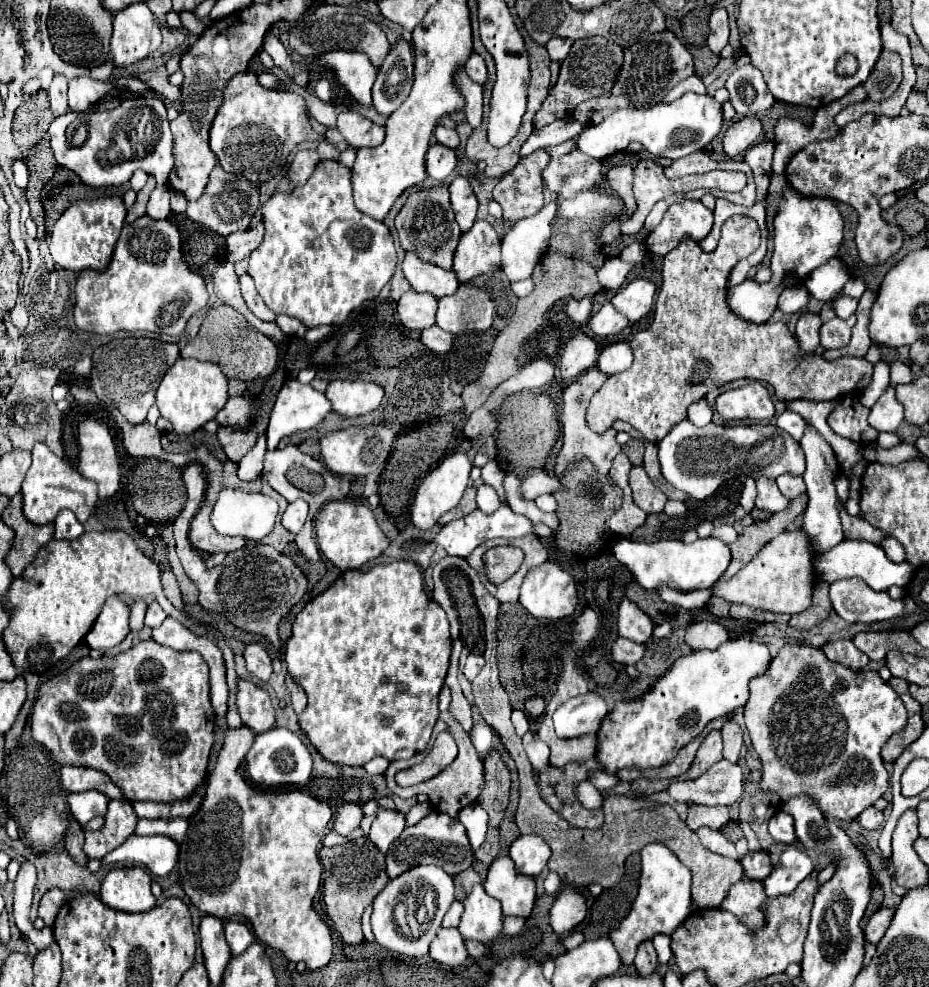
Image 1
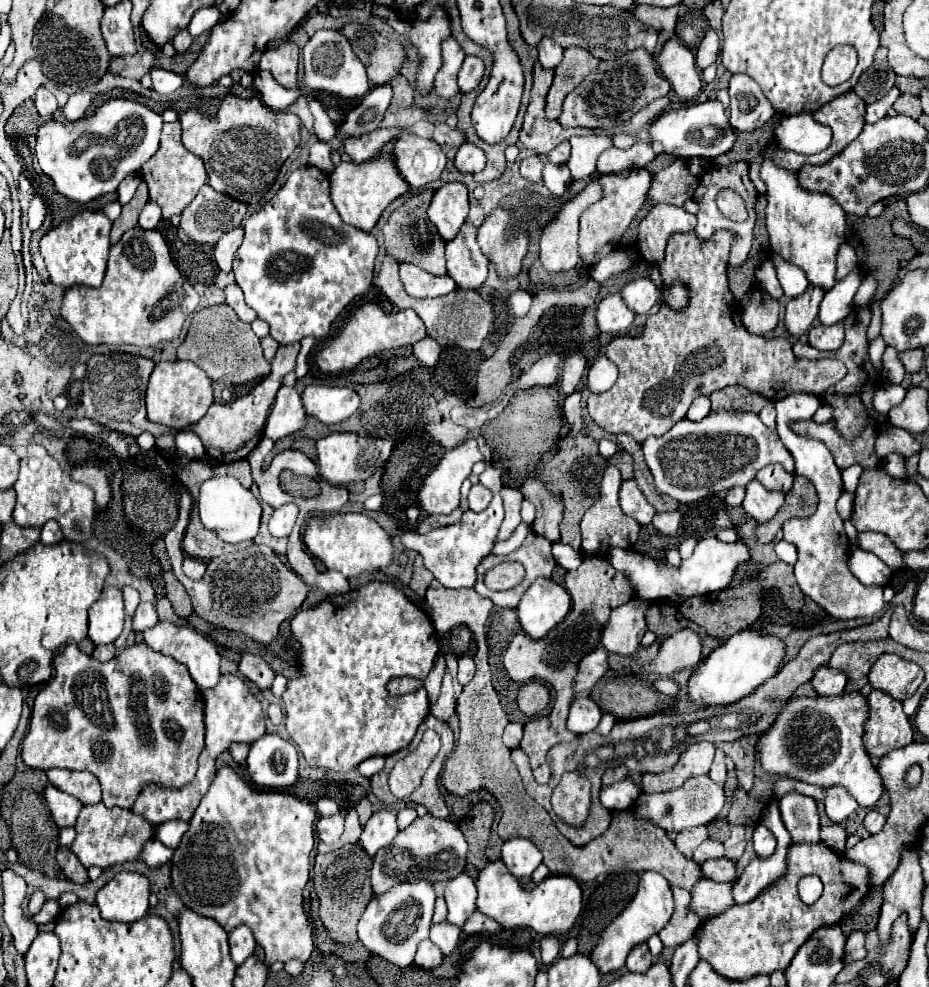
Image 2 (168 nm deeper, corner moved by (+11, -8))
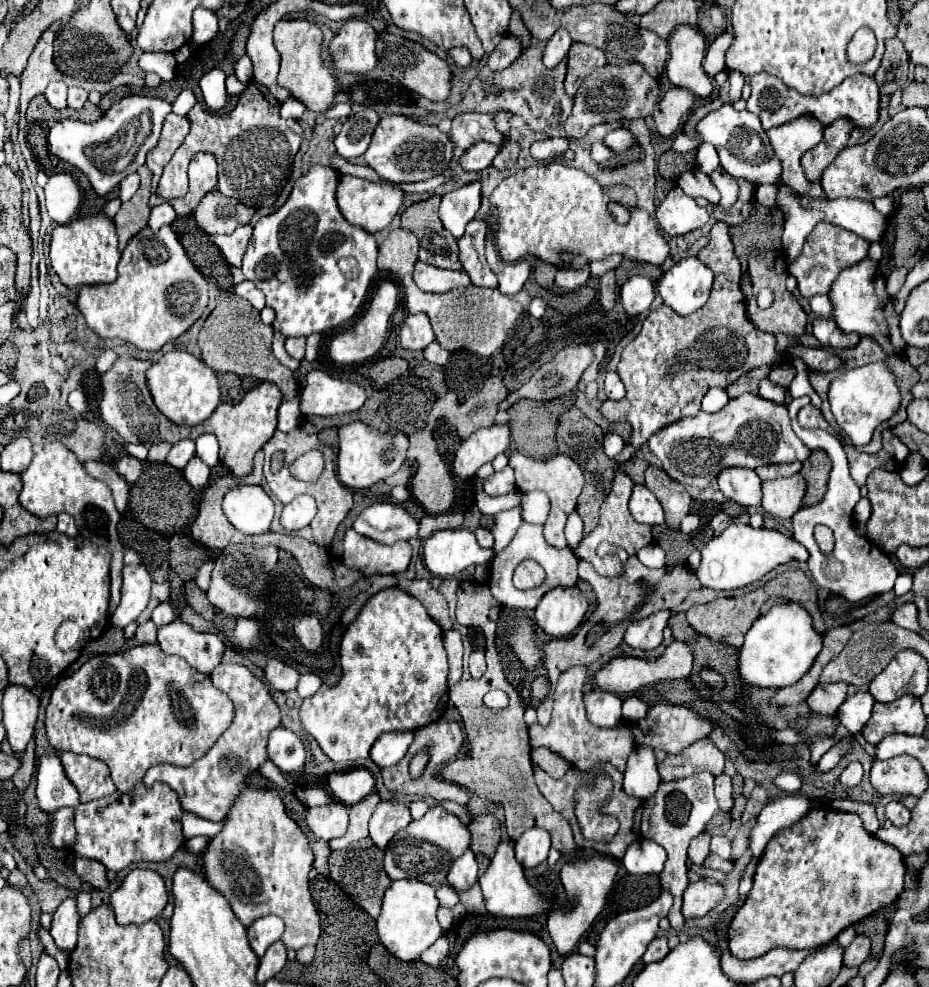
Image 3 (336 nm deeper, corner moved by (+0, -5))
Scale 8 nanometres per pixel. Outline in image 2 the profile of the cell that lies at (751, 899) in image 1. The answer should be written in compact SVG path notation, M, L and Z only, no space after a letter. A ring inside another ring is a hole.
M700 879L692 889L690 911L694 911L702 921L722 915L726 909L730 909L734 905L730 885L732 883L718 883L718 881L710 881L710 879Z

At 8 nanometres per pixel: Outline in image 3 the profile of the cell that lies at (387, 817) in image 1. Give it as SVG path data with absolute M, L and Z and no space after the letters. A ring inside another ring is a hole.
M379 802L377 810L373 812L373 818L369 822L369 836L371 840L383 850L389 840L403 830L411 822L409 808L405 804L397 802Z

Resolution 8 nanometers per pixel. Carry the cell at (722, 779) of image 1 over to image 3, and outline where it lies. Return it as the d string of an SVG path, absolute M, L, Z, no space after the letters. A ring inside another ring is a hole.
M699 772L693 774L693 778L683 778L683 780L673 780L673 782L661 782L659 790L655 792L653 800L649 798L643 806L643 820L641 820L641 834L653 842L657 842L659 846L663 846L667 850L667 864L665 870L661 872L661 886L667 888L675 902L669 910L669 924L673 930L681 932L685 930L685 918L681 914L681 904L683 904L683 892L689 886L689 878L687 878L687 846L691 842L691 838L695 838L697 834L701 834L705 830L705 826L709 824L709 820L719 812L717 808L717 798L713 792L713 780L715 776L709 772Z

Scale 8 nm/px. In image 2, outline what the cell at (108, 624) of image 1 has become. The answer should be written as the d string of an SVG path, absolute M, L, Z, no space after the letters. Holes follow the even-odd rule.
M104 587L100 599L88 609L88 619L90 619L88 637L96 645L116 641L116 637L122 633L122 625L126 619L122 591L118 587Z

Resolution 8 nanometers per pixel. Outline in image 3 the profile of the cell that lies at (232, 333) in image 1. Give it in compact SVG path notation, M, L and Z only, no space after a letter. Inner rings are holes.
M233 294L221 300L207 316L201 334L197 336L197 344L201 348L201 360L209 364L215 372L231 372L235 376L253 376L259 380L269 380L279 386L283 400L287 400L299 390L299 384L295 382L293 372L273 356L271 338L273 328L261 322L259 312L253 310L253 306L245 302L245 298Z

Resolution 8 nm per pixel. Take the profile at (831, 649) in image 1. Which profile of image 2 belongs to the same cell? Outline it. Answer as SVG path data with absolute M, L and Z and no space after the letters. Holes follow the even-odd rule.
M822 665L816 671L816 675L812 677L812 689L820 697L838 697L844 693L846 681L848 681L848 677L842 671L828 669L826 665Z

